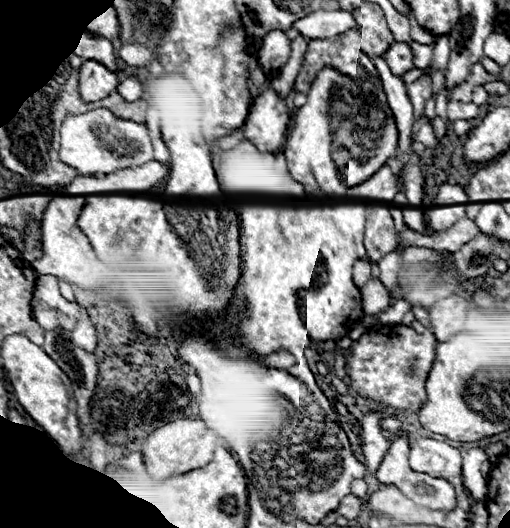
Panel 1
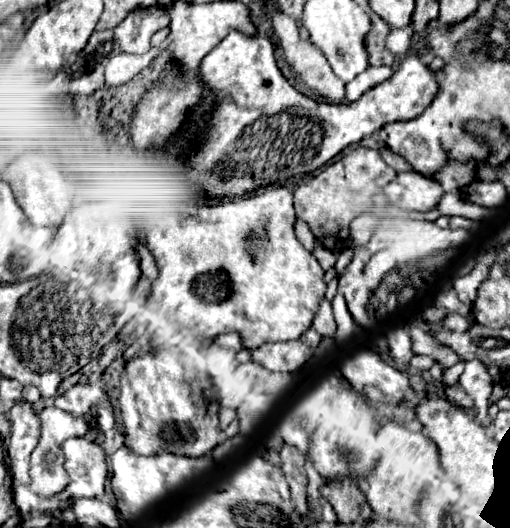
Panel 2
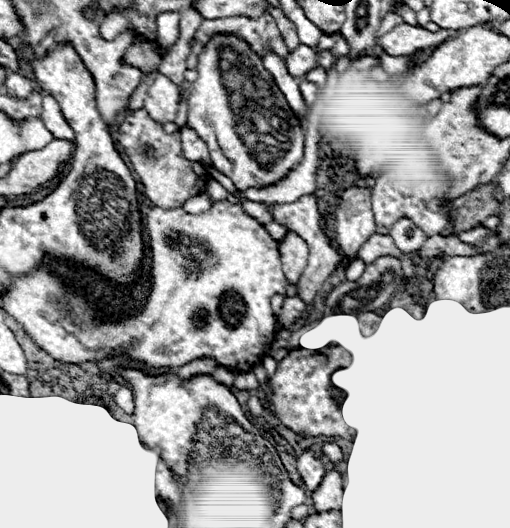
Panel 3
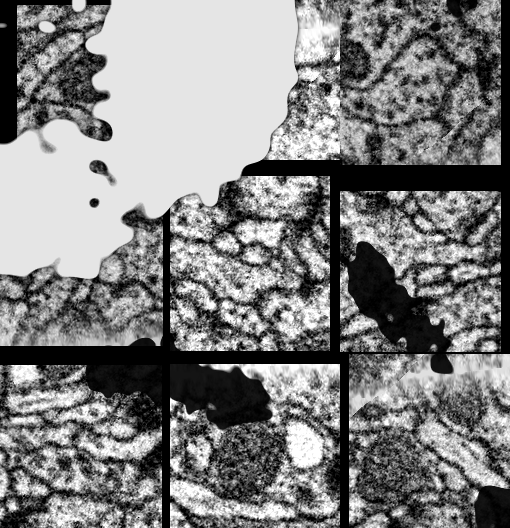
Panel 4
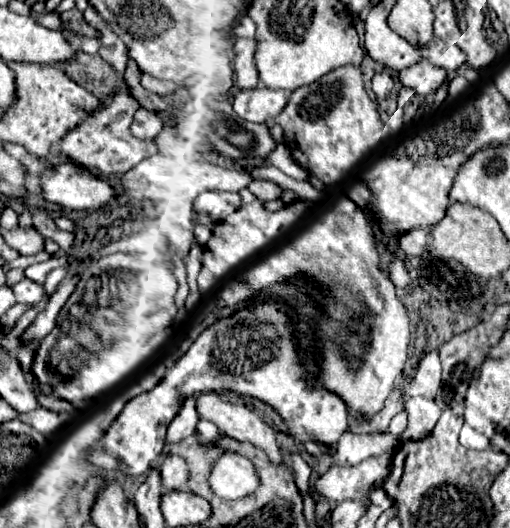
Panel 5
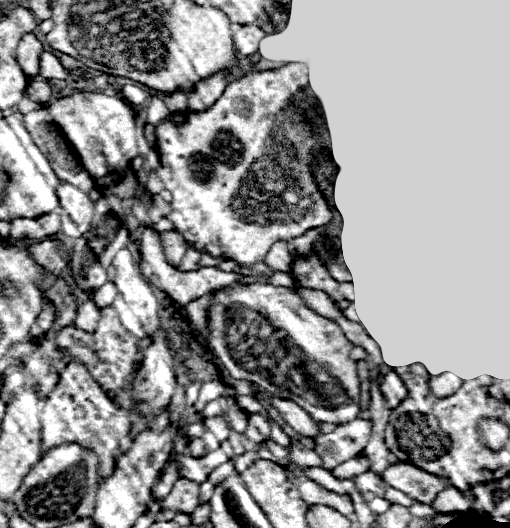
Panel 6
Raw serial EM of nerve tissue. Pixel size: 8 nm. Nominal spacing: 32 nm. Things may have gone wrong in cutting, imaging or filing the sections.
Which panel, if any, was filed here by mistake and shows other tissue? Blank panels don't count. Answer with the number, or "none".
4

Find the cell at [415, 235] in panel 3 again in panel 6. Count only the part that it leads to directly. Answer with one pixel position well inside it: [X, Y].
[87, 317]

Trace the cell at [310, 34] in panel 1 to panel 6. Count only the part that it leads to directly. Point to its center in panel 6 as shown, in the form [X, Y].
[345, 441]

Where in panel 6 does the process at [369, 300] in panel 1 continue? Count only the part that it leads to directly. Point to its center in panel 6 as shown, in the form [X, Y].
[158, 208]

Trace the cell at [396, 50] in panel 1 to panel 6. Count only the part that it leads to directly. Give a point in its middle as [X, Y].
[258, 430]

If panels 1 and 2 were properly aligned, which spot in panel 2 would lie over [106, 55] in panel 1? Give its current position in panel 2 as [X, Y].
[426, 12]

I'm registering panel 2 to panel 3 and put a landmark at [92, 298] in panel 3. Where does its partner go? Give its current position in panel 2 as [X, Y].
[192, 143]

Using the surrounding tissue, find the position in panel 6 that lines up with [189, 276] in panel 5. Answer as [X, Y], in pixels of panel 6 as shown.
[245, 273]

